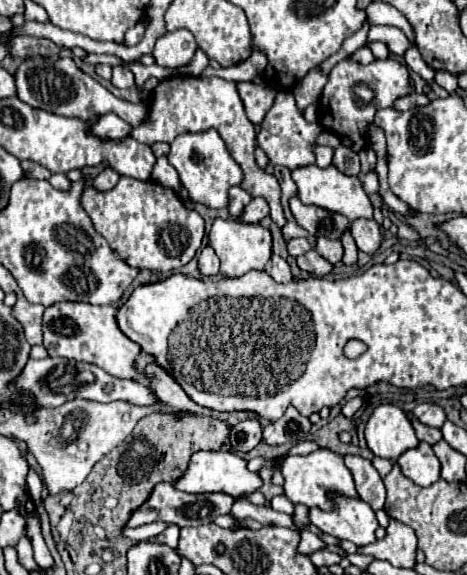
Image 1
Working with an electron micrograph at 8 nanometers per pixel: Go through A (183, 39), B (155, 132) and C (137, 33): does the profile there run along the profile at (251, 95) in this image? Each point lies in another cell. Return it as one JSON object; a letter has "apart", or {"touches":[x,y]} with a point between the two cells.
{"A":"apart","B":{"touches":[244,106]},"C":"apart"}

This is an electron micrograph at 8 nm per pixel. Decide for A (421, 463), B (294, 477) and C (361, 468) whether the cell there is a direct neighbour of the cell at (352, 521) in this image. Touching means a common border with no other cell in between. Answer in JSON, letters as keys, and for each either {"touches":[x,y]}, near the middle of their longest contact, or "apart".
{"A":"apart","B":{"touches":[322,510]},"C":{"touches":[367,504]}}

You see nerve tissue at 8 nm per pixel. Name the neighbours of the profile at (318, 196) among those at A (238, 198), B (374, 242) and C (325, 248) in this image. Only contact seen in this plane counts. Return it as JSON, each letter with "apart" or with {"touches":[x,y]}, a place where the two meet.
{"A":"apart","B":{"touches":[363,218]},"C":"apart"}

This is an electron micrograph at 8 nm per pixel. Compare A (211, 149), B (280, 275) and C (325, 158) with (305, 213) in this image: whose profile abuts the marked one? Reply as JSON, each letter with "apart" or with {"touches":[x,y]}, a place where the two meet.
{"A":"apart","B":"apart","C":"apart"}

